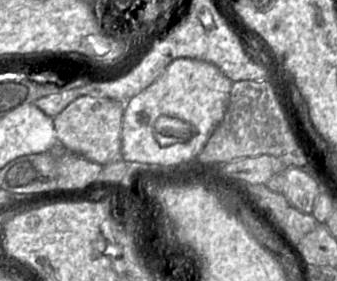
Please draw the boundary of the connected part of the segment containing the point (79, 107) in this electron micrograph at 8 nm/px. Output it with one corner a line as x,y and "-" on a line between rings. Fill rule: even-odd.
92,96
78,97
53,118
57,142
69,153
81,155
101,165
106,165
112,160
123,160
121,126
126,102

